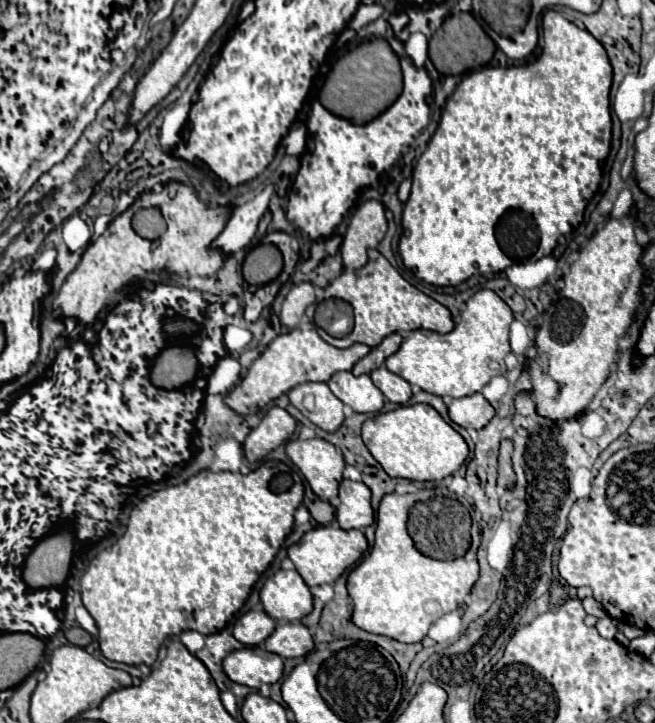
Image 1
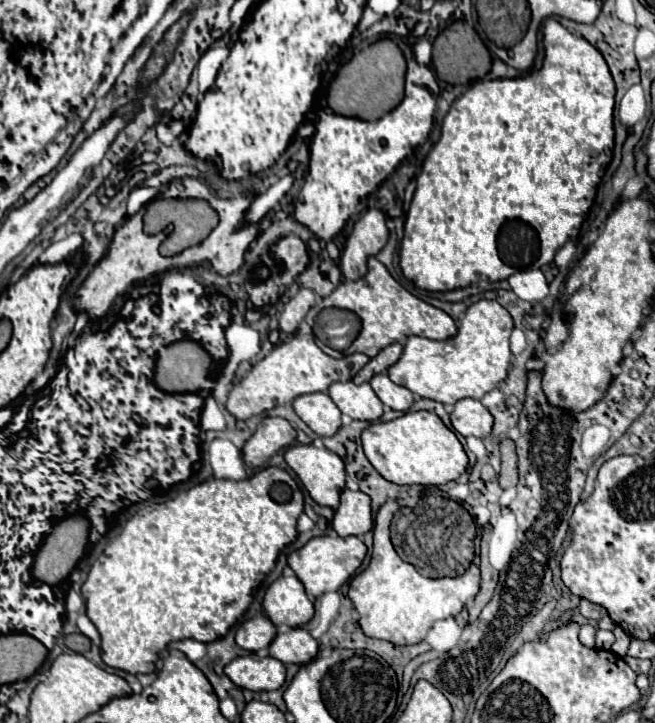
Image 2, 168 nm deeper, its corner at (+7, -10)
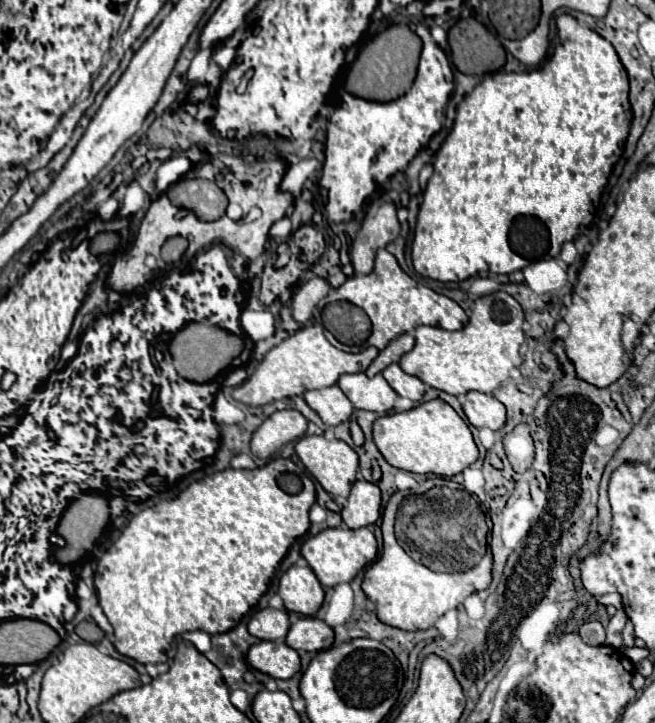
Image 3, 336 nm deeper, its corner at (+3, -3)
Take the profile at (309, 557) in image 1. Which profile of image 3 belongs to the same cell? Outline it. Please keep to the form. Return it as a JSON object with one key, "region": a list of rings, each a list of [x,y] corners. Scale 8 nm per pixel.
{"region":[[[342,523],[339,527],[325,529],[319,535],[309,537],[301,547],[301,555],[309,561],[323,587],[335,587],[339,583],[349,583],[363,567],[373,563],[377,557],[377,539],[367,527],[349,529]]]}

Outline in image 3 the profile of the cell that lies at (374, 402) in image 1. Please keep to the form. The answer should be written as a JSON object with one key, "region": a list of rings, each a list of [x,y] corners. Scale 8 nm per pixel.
{"region":[[[365,373],[341,375],[337,385],[355,405],[355,409],[387,413],[393,409],[393,403],[397,399],[397,393],[391,389],[391,385],[385,381],[381,373],[373,379],[369,379]]]}

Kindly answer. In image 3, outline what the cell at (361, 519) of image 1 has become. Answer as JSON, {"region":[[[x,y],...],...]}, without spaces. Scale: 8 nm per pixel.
{"region":[[[355,481],[347,505],[341,511],[343,521],[351,529],[373,525],[381,515],[381,491],[375,483]]]}

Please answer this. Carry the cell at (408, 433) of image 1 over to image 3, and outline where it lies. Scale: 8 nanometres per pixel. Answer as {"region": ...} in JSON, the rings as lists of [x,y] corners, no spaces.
{"region":[[[433,399],[409,411],[379,417],[373,425],[373,439],[389,465],[411,473],[453,477],[479,459],[479,449],[469,425],[443,399]]]}

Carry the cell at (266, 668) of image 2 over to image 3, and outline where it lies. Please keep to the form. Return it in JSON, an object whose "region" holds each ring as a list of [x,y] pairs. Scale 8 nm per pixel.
{"region":[[[259,641],[249,649],[247,661],[273,679],[291,679],[301,669],[297,651],[283,641]]]}

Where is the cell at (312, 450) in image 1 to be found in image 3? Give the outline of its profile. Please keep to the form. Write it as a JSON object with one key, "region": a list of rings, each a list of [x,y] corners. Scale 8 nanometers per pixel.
{"region":[[[313,435],[313,437],[301,437],[295,445],[295,451],[299,455],[299,459],[303,461],[303,465],[309,469],[309,473],[323,485],[323,489],[329,495],[341,495],[347,497],[351,491],[351,485],[357,479],[357,469],[359,469],[359,457],[357,453],[341,439],[331,439],[327,441],[325,437]]]}

